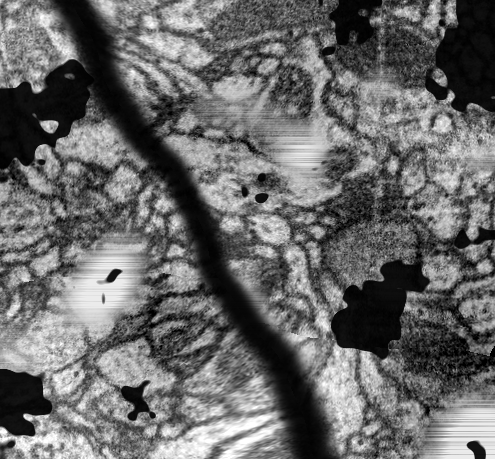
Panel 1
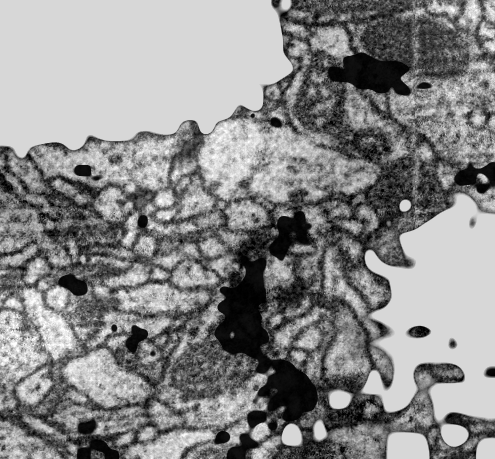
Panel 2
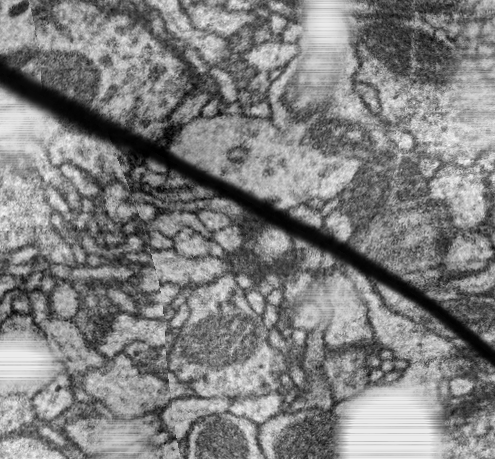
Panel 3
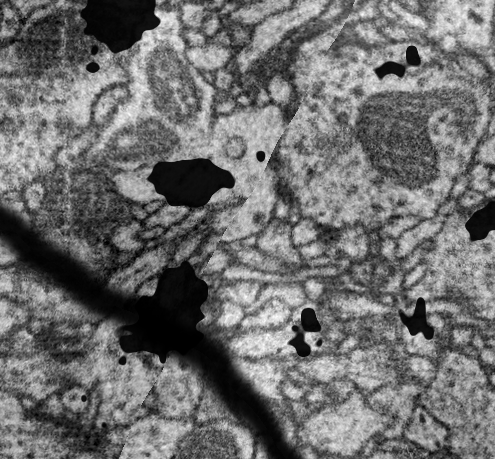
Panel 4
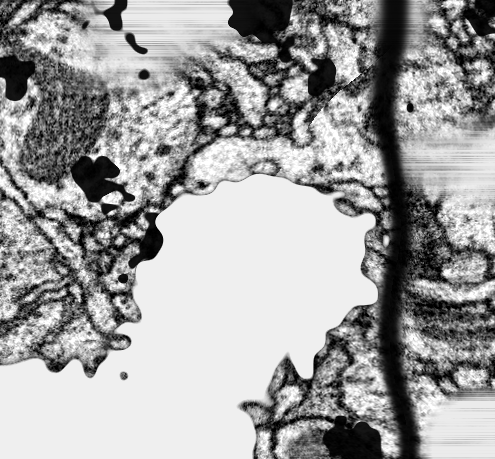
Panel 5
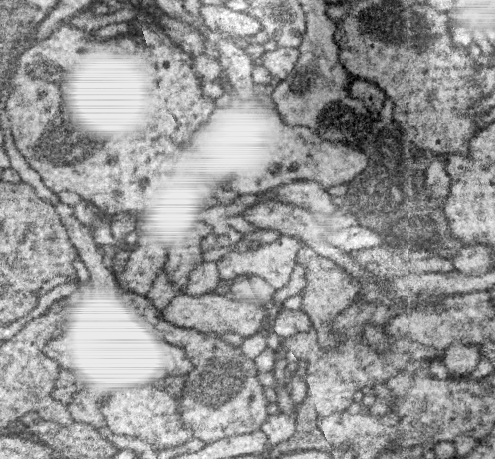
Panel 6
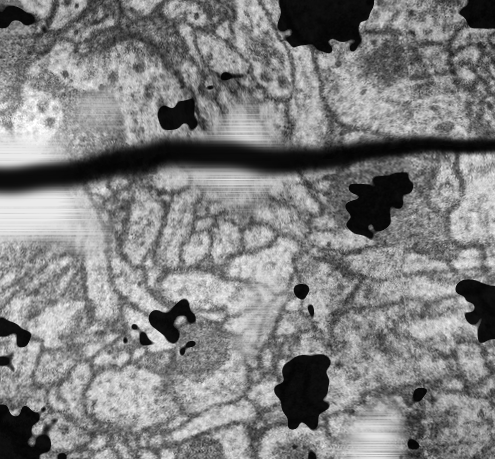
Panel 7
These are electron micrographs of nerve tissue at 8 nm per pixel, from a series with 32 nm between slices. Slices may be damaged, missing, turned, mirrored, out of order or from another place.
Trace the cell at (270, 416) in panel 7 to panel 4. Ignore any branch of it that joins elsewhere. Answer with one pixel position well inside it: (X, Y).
(212, 404)

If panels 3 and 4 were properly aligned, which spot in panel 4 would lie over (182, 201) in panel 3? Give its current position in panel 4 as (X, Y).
(277, 271)

